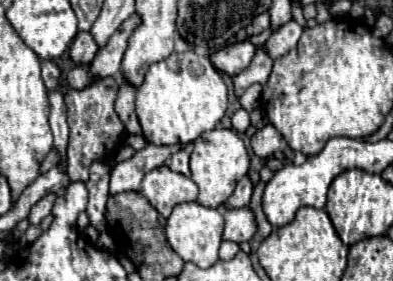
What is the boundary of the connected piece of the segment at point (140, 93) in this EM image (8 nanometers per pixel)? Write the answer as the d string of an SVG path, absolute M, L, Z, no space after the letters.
M197 49L189 51L173 51L167 59L153 63L145 75L143 85L137 89L137 117L143 127L143 135L147 143L153 145L175 145L175 143L193 143L201 133L211 131L219 125L221 117L227 111L227 83L223 81L221 73L213 67L207 53Z

